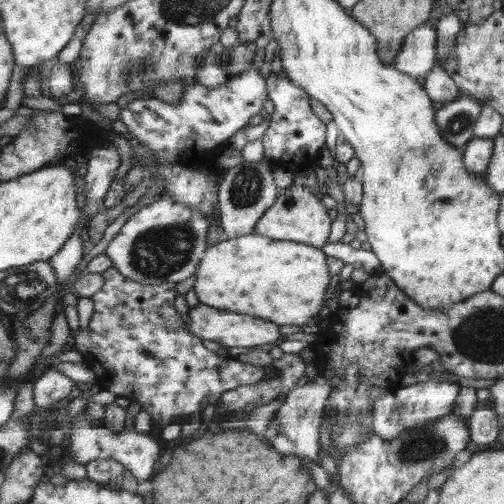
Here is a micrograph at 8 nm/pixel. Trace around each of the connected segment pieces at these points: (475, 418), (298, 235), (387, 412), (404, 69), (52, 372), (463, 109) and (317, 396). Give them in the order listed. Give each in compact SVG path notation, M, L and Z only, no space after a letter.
M486 403L476 406L467 422L470 428L469 440L477 445L490 446L501 431L495 412Z
M290 185L283 189L282 194L274 202L272 208L257 222L256 232L274 240L301 242L310 246L320 247L328 241L330 218L320 200L310 192L306 185Z
M430 380L426 383L403 386L400 390L385 394L385 396L382 396L380 404L378 404L378 413L373 414L372 428L379 438L392 441L401 436L406 428L410 430L410 428L426 426L428 422L434 422L436 418L442 418L442 416L453 412L453 406L461 387L458 383Z
M425 23L408 34L392 65L402 74L424 77L436 64L436 29Z
M51 368L33 384L33 400L36 408L45 409L50 404L66 398L75 391L74 386L75 383L68 376L64 376L55 368Z
M466 91L444 105L437 113L437 126L442 138L452 146L464 148L473 139L474 125L481 116L482 106L477 99L470 98Z
M320 376L316 381L306 383L303 386L294 386L284 399L282 407L278 408L263 439L278 450L278 454L286 456L300 456L315 461L322 450L320 445L320 424L325 414L326 399L330 394L332 384Z

